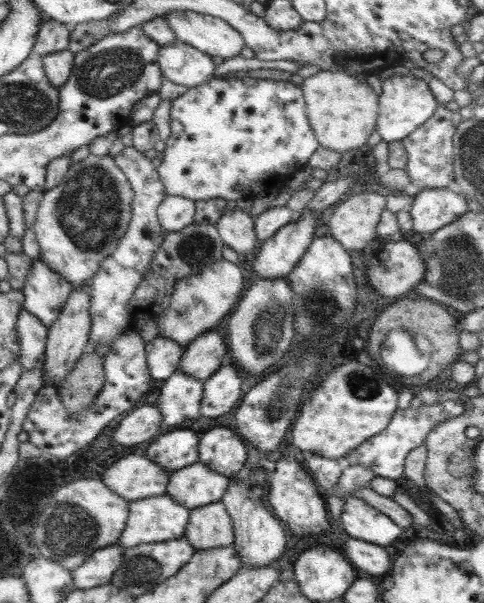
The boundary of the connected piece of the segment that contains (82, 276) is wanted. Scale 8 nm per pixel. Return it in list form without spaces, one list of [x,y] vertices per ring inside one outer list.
[[[108,155],[89,156],[79,162],[71,162],[69,170],[61,184],[44,190],[39,202],[35,223],[32,229],[39,243],[39,258],[47,268],[63,276],[74,288],[89,286],[101,261],[117,247],[121,237],[125,235],[131,219],[131,203],[134,199],[133,188],[121,168],[117,168],[113,158]]]

